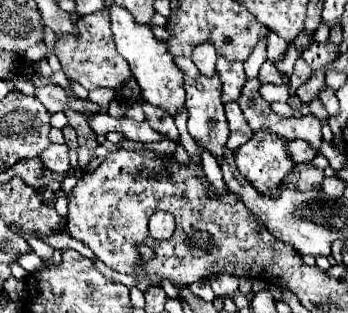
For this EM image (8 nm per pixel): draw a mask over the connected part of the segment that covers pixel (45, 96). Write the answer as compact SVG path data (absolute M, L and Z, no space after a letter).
M58 86L36 88L36 98L46 106L46 110L50 114L66 112L66 110L74 110L74 112L80 112L80 114L98 114L100 112L98 104L94 104L90 100L80 100L78 96L70 96Z

